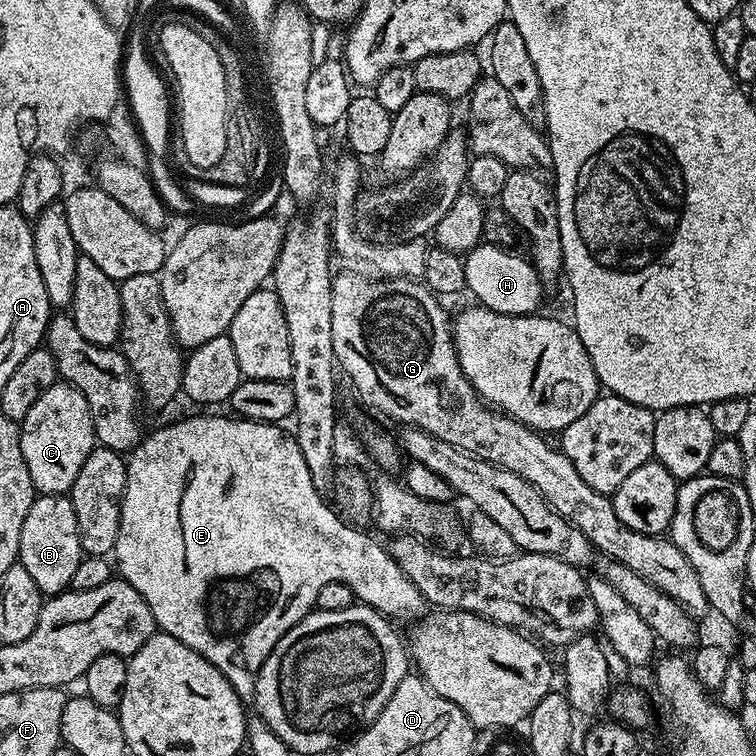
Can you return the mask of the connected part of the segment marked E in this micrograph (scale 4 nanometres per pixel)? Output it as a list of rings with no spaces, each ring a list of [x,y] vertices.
[[[188,416],[185,420],[176,420],[173,424],[150,433],[149,436],[147,433],[132,449],[126,460],[128,473],[120,507],[114,564],[117,569],[120,567],[119,575],[122,579],[130,586],[134,586],[138,594],[142,594],[146,606],[150,606],[150,614],[154,614],[159,631],[178,638],[178,642],[190,646],[190,650],[205,656],[228,679],[230,686],[234,686],[240,697],[252,698],[256,694],[256,675],[258,670],[262,670],[262,662],[266,662],[278,638],[282,638],[286,630],[293,628],[304,615],[316,608],[318,590],[322,590],[322,586],[330,586],[330,582],[342,582],[350,586],[353,597],[359,603],[367,604],[393,622],[399,620],[412,622],[423,617],[426,612],[426,601],[418,586],[414,586],[414,582],[410,582],[410,578],[402,574],[402,570],[392,558],[391,551],[385,545],[383,548],[374,537],[360,532],[364,530],[345,522],[335,507],[327,508],[324,505],[324,498],[314,486],[314,478],[310,478],[306,458],[302,458],[302,450],[298,450],[295,435],[288,433],[287,436],[280,429],[283,427],[279,423],[264,424],[261,420],[228,416]]]

